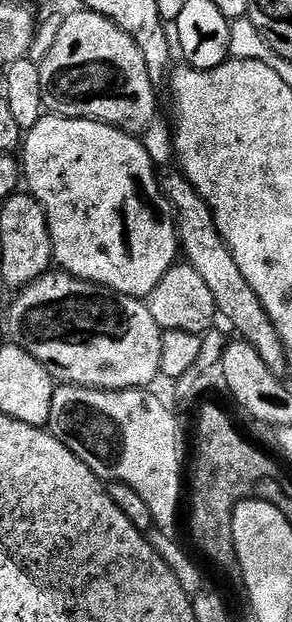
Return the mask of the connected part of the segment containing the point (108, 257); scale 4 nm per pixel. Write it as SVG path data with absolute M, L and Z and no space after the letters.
M48 113L32 130L26 131L21 143L21 165L26 189L31 197L42 204L47 217L47 227L51 233L51 253L58 269L66 270L74 278L96 282L98 286L116 290L125 296L147 300L161 283L162 277L169 272L171 266L176 264L181 254L181 247L179 227L175 225L175 212L171 209L171 203L163 192L160 175L158 173L155 175L155 166L151 163L150 152L139 142L142 141L136 135L126 134L124 130L118 130L116 126L108 126L105 122L94 122L84 118L60 118L57 114Z

